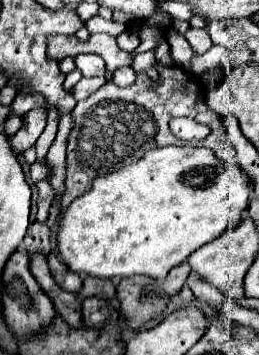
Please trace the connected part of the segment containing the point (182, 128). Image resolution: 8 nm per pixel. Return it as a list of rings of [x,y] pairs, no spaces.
[[[185,117],[171,120],[170,130],[180,140],[202,140],[212,132],[206,124],[185,123]]]

